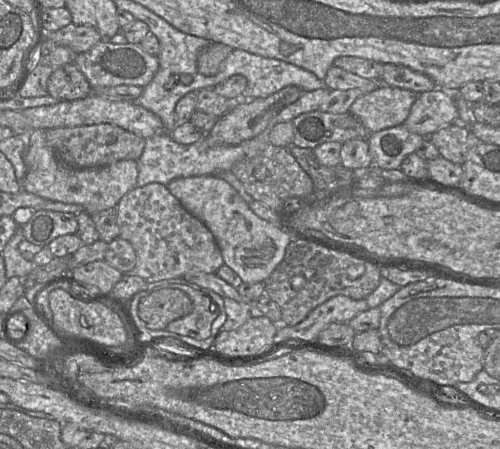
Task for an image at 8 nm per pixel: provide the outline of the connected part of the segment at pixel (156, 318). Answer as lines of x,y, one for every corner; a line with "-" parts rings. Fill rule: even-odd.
155,288
139,301
138,315
152,330
166,330
168,324
192,311
190,297
179,289

